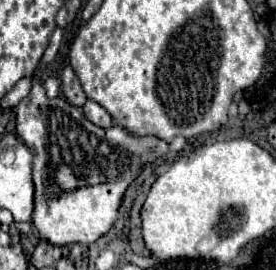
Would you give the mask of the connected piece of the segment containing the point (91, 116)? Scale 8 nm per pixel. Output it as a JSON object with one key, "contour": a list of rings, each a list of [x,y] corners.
{"contour":[[[89,99],[89,101],[83,105],[83,111],[85,111],[87,119],[89,119],[91,123],[99,125],[99,127],[111,127],[111,125],[113,125],[111,115],[109,115],[97,101],[91,101],[91,99]]]}

